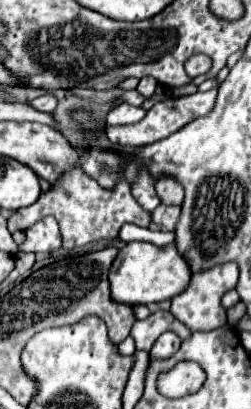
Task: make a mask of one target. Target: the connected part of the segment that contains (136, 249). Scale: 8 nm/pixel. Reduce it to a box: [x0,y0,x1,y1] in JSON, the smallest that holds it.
[108,242,192,306]

